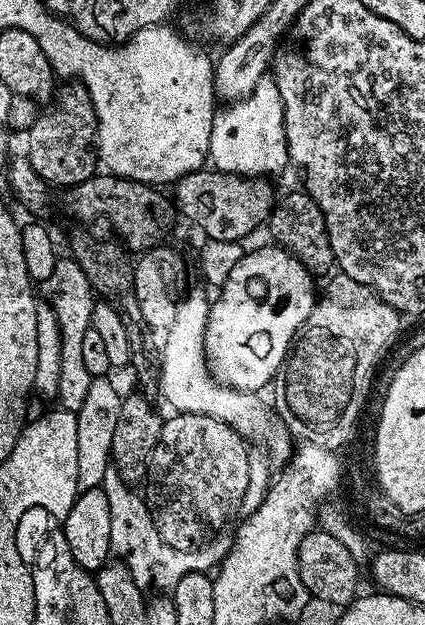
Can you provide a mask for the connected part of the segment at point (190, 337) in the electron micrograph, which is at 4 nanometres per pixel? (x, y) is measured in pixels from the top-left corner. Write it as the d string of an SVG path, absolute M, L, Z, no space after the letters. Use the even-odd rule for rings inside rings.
M186 291L178 299L175 322L171 322L171 326L164 333L165 349L162 350L161 356L159 352L159 393L161 392L162 398L173 407L172 411L174 413L186 412L187 414L203 414L211 418L219 418L230 424L237 433L245 438L254 436L255 439L261 440L265 436L265 448L269 451L270 456L268 456L268 459L274 465L276 465L275 463L278 466L284 465L289 457L293 455L295 447L295 442L290 436L287 426L276 411L269 410L269 413L265 413L265 404L260 400L262 397L258 393L240 392L213 378L213 373L209 371L209 365L205 363L205 331L209 321L211 300L210 297L205 297L201 292L188 292Z

